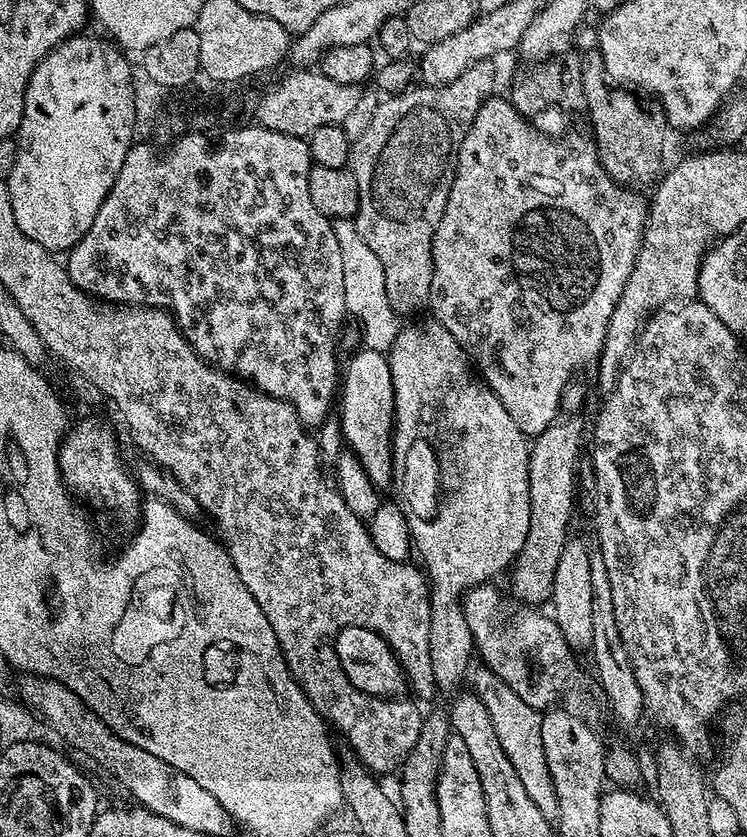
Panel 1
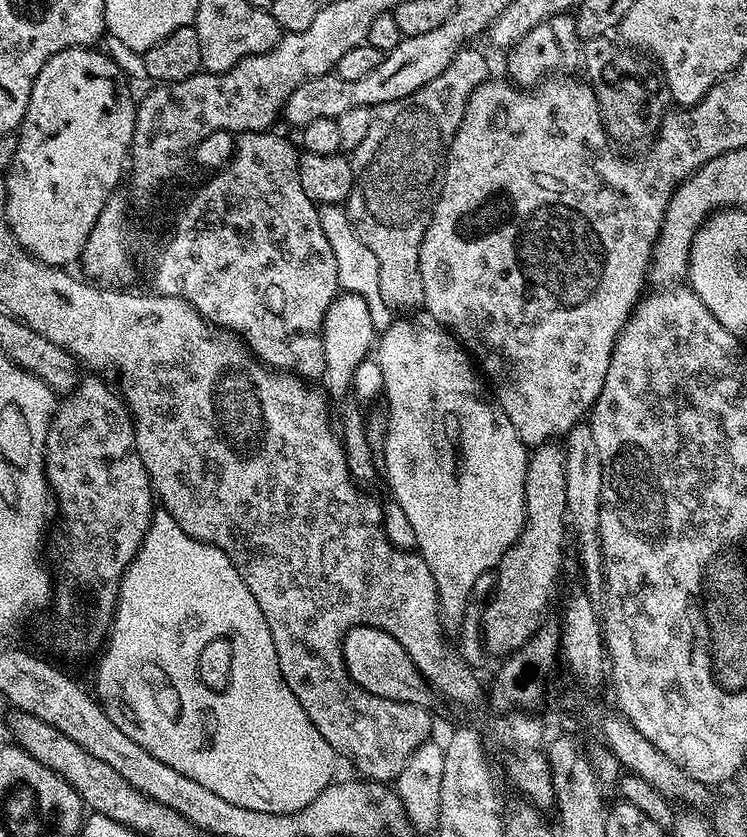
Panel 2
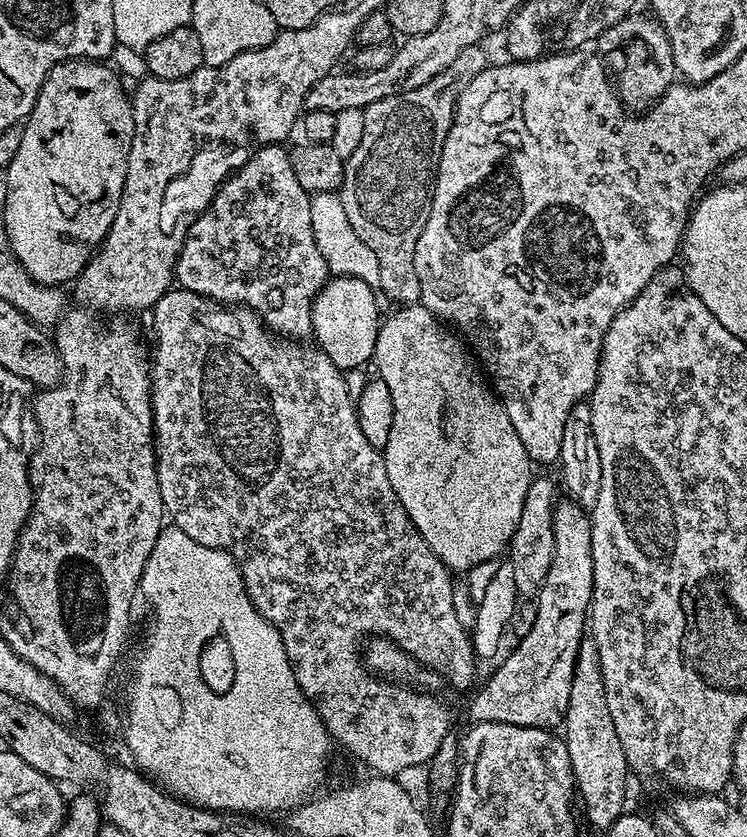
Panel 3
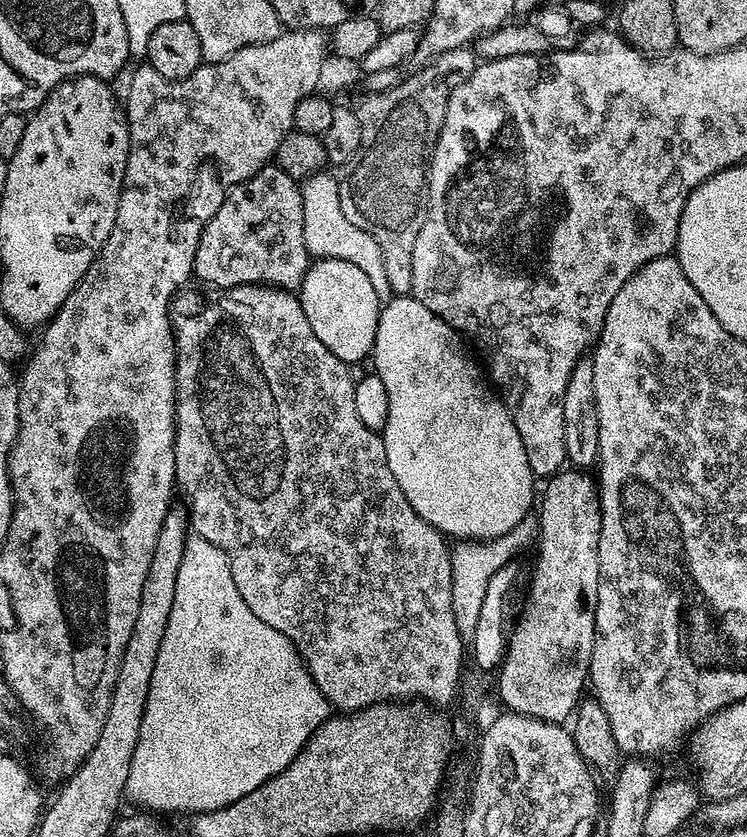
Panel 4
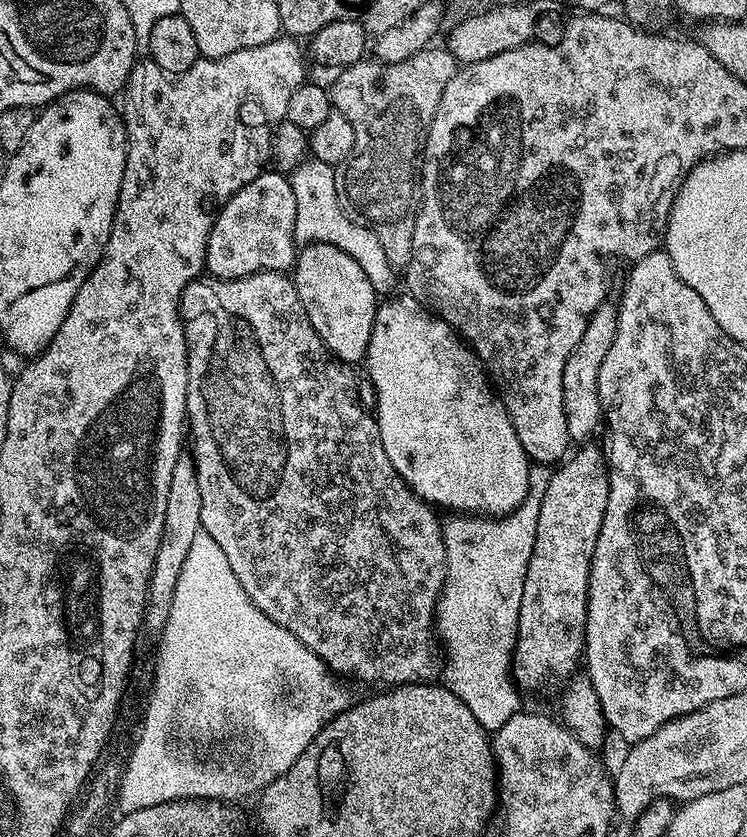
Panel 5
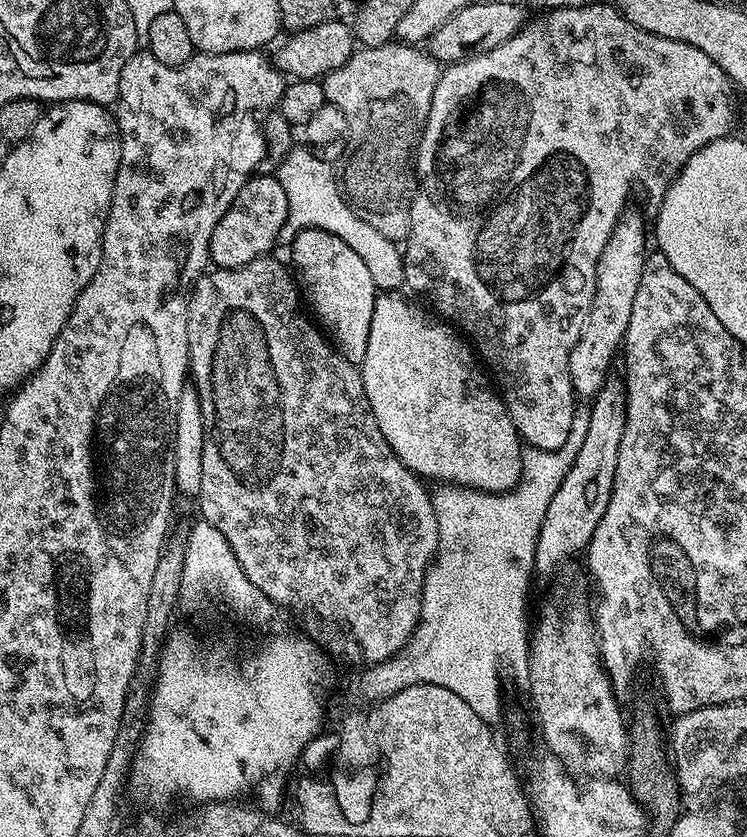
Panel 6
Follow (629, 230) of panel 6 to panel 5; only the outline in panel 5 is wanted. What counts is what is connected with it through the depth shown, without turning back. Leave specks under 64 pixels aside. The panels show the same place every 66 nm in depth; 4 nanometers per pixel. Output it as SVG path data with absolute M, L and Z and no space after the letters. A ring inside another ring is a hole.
M605 302L594 310L582 338L578 338L578 346L570 350L570 358L566 358L566 370L562 370L562 402L566 410L566 430L569 441L580 446L593 439L596 427L602 424L602 409L598 394L598 370L610 350L610 342L614 342L614 334L618 330L617 305Z

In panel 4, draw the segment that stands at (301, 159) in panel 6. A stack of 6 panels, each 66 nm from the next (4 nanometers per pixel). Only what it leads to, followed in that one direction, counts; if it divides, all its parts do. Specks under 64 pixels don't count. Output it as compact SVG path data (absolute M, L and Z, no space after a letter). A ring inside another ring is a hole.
M331 171L313 172L303 181L302 194L302 236L306 238L306 250L312 258L342 258L346 262L354 262L358 270L366 273L374 286L374 294L378 294L384 302L393 295L390 282L386 282L386 270L382 267L382 250L378 250L378 242L366 234L366 230L358 230L346 214L342 214L340 201L340 186L337 177L332 177Z

